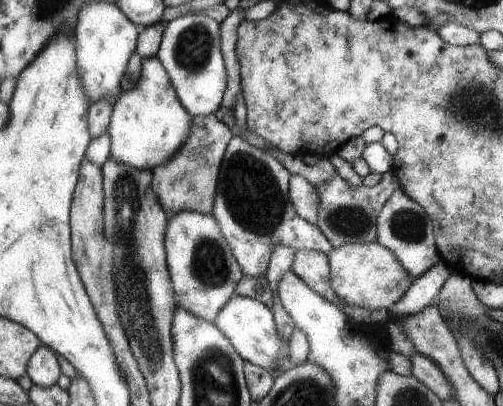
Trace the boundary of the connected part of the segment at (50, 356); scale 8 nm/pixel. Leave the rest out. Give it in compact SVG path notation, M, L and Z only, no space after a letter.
M43 344L30 363L29 377L34 384L44 388L55 387L62 379L61 362L55 350Z

